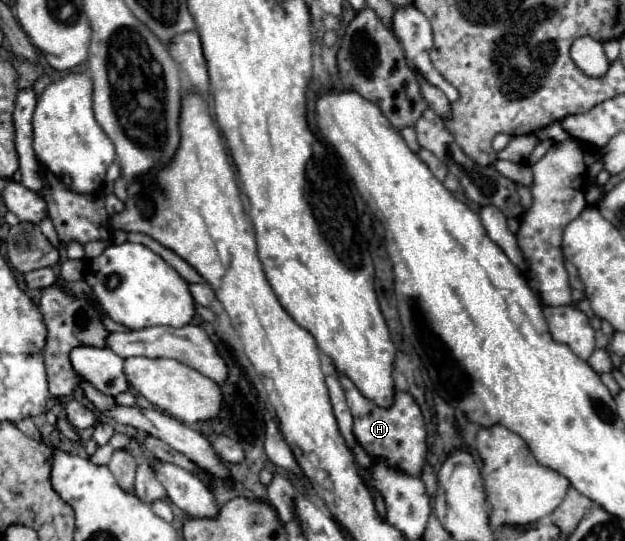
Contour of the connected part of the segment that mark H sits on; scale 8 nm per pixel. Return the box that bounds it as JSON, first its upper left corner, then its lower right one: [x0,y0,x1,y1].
[338,372,426,476]

